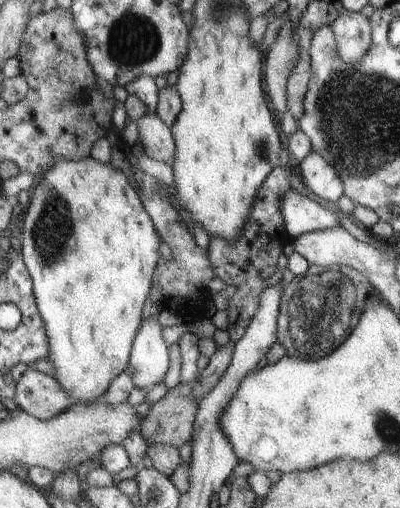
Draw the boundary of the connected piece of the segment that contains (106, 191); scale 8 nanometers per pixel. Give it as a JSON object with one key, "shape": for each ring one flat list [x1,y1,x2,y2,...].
{"shape":[[92,156,81,160,62,158,43,173,30,191,30,207,26,211,24,225,22,225,21,252,24,254,25,264,32,274,34,297,37,298,37,306,44,318,45,328,49,336,49,359,56,367,55,377,73,399,73,403,75,403,75,399,80,399,78,403,86,403,102,398,112,381,121,372,126,371,129,365,128,357,131,356,130,349,133,349,132,341,135,340,134,337,137,337,136,333,138,333,138,327,142,321,142,307,144,307,144,301,146,301,148,291,150,291,150,279,153,279,154,267,158,263,158,257,161,256,159,250,161,236,159,235,153,218,150,217,144,202,141,200,140,193,132,186,125,171,114,168,110,162,100,162]]}

